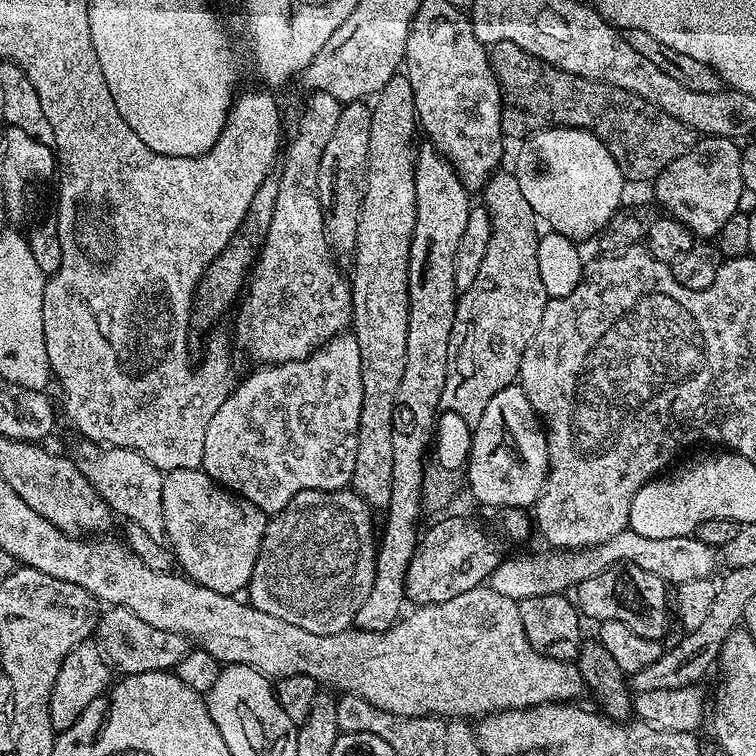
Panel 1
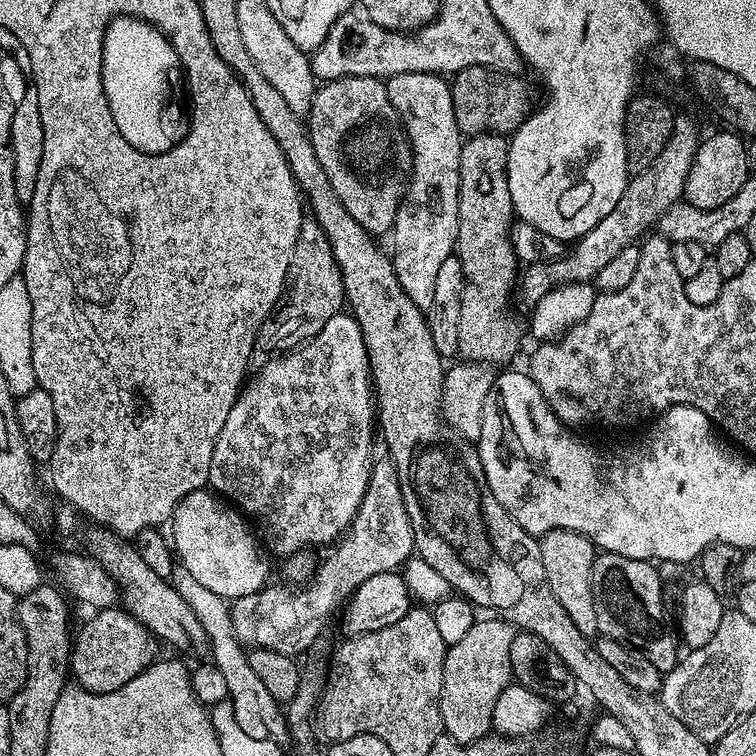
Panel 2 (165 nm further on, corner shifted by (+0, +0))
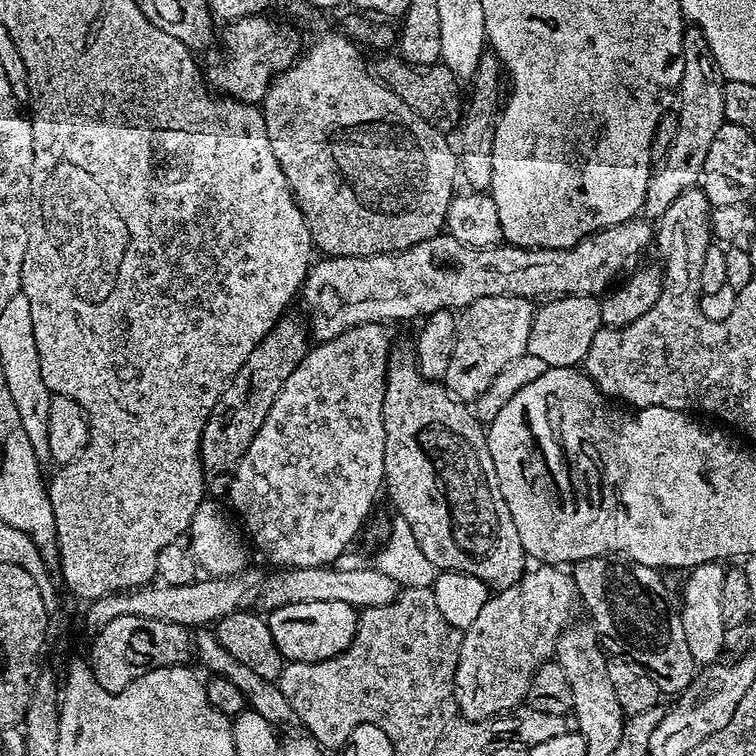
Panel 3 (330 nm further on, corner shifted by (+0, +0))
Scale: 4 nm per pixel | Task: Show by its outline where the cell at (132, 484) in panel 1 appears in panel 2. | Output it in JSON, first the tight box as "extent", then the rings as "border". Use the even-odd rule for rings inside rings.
{"extent":[170,566,290,746],"border":[[[177,566],[170,577],[170,583],[182,594],[182,598],[189,604],[190,610],[202,622],[202,628],[208,635],[211,663],[222,670],[226,677],[226,690],[228,700],[232,704],[232,716],[240,727],[239,735],[249,740],[273,740],[281,746],[287,745],[290,740],[288,718],[285,709],[266,690],[266,685],[258,679],[256,672],[250,667],[250,658],[240,639],[234,634],[232,609],[229,601],[224,597],[214,594],[214,590],[206,590],[190,570]]]}

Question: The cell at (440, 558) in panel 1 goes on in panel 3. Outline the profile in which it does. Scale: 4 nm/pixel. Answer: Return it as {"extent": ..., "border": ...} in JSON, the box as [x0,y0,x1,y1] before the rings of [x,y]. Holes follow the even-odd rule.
{"extent":[267,602,358,662],"border":[[[294,602],[267,613],[270,638],[288,662],[322,662],[352,645],[358,627],[358,608],[348,602]]]}

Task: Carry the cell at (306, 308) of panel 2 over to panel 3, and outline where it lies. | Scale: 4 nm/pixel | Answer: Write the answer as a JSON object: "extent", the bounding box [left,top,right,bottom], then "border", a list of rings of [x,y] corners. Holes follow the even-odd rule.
{"extent":[200,314,310,497],"border":[[[292,314],[281,316],[264,335],[262,342],[258,342],[258,346],[250,350],[250,358],[242,362],[242,370],[234,374],[222,398],[218,398],[214,410],[210,410],[210,418],[202,432],[200,461],[204,467],[204,479],[213,497],[225,495],[229,479],[236,471],[242,454],[246,454],[250,442],[254,442],[254,434],[262,430],[262,422],[266,422],[266,414],[270,414],[274,398],[278,398],[286,378],[294,374],[294,370],[308,353],[310,332],[305,321],[300,320],[295,320]]]}

